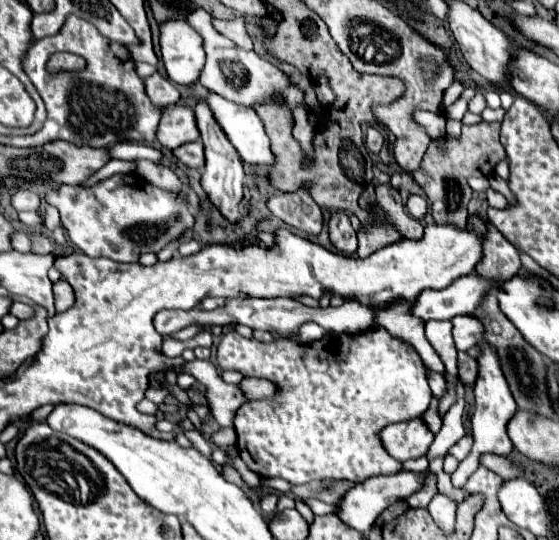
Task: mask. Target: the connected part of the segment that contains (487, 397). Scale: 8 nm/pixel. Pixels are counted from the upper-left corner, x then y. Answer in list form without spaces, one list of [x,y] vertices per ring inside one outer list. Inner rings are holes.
[[[485,341],[481,343],[481,357],[479,361],[479,377],[475,381],[475,413],[473,413],[473,449],[467,455],[467,459],[463,459],[457,467],[457,471],[451,475],[451,483],[455,489],[463,489],[467,479],[471,477],[471,473],[475,473],[475,469],[479,467],[479,457],[485,453],[495,453],[495,455],[509,455],[513,451],[513,443],[507,435],[507,423],[515,417],[517,405],[513,401],[513,395],[509,393],[507,381],[501,373],[499,361],[497,361],[497,353],[493,353],[493,347],[485,345]]]

